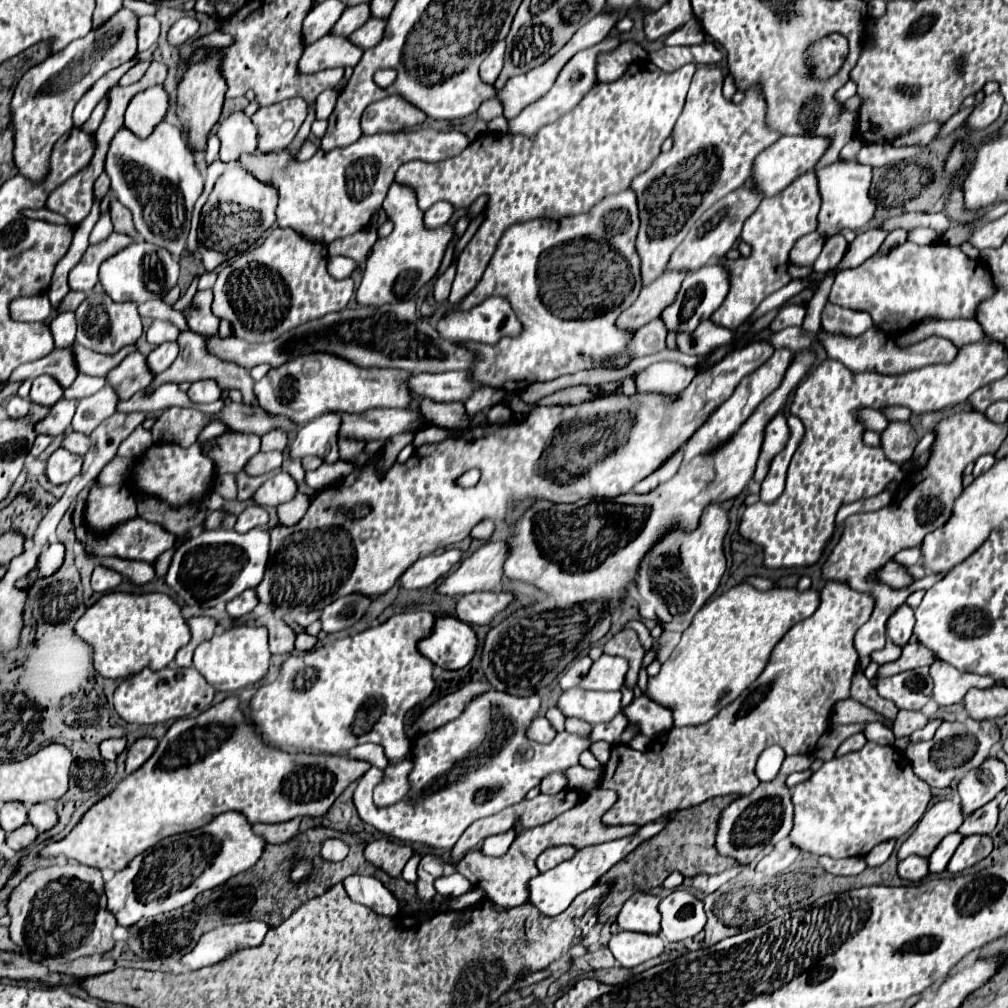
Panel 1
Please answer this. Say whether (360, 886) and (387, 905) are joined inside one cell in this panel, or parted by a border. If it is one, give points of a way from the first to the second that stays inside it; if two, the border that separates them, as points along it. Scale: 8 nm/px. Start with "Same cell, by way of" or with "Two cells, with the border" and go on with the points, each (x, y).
Same cell, by way of (372, 893)

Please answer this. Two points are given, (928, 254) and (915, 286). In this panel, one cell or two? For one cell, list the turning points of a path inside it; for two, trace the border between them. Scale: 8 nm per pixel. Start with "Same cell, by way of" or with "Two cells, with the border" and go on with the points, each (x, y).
Same cell, by way of (916, 292)

